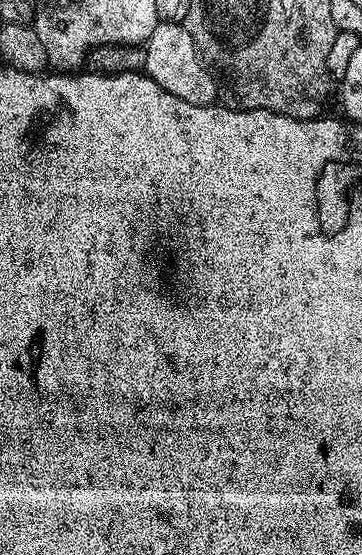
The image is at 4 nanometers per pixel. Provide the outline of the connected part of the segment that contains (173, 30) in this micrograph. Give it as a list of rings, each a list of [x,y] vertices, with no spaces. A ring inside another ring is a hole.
[[[159,21],[156,29],[152,29],[152,37],[144,44],[146,66],[144,74],[160,89],[172,93],[172,97],[180,97],[180,101],[188,101],[188,105],[209,107],[219,98],[218,82],[207,67],[202,64],[198,51],[192,45],[192,37],[185,26],[178,21]]]

